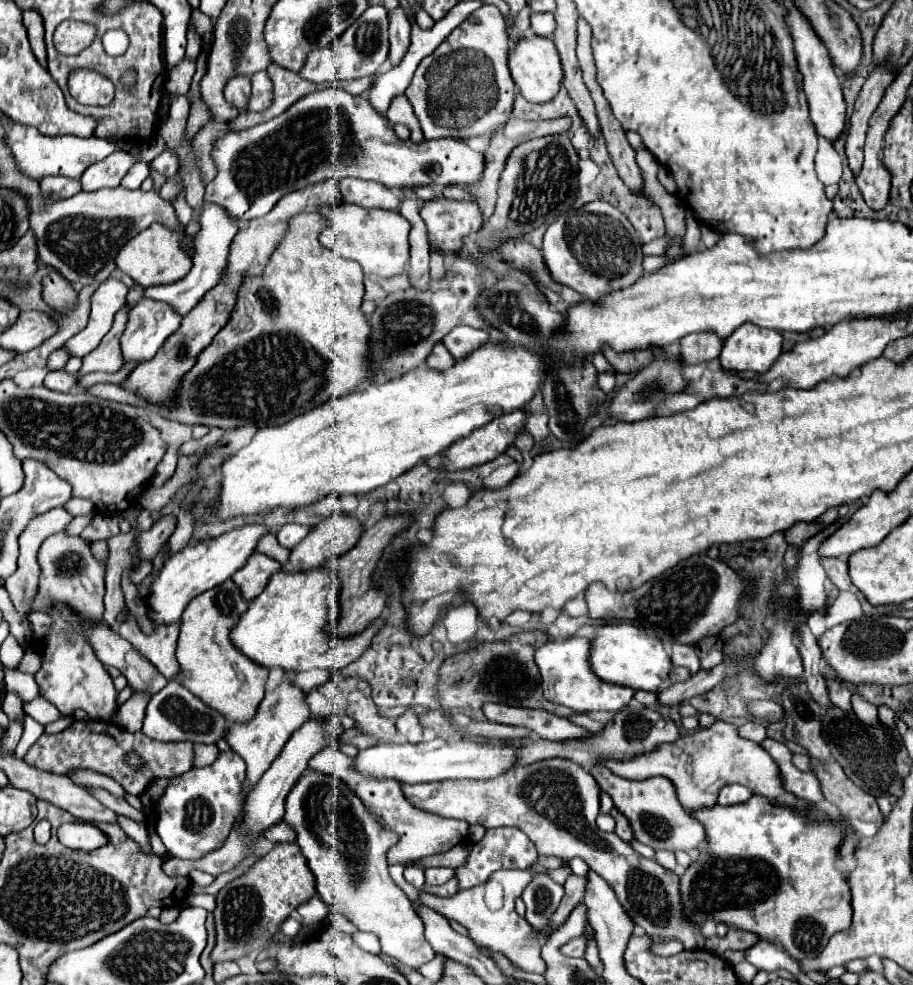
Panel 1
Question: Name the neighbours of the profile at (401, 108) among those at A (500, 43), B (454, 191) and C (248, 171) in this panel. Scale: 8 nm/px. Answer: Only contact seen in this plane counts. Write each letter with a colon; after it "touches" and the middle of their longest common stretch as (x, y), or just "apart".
A: touches (414, 113)
B: apart
C: touches (415, 142)

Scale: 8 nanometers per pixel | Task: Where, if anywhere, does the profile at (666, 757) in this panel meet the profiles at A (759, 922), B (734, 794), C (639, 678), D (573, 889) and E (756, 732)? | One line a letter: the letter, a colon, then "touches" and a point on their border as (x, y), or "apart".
A: touches (791, 806)
B: touches (734, 783)
C: apart
D: apart
E: touches (745, 738)

